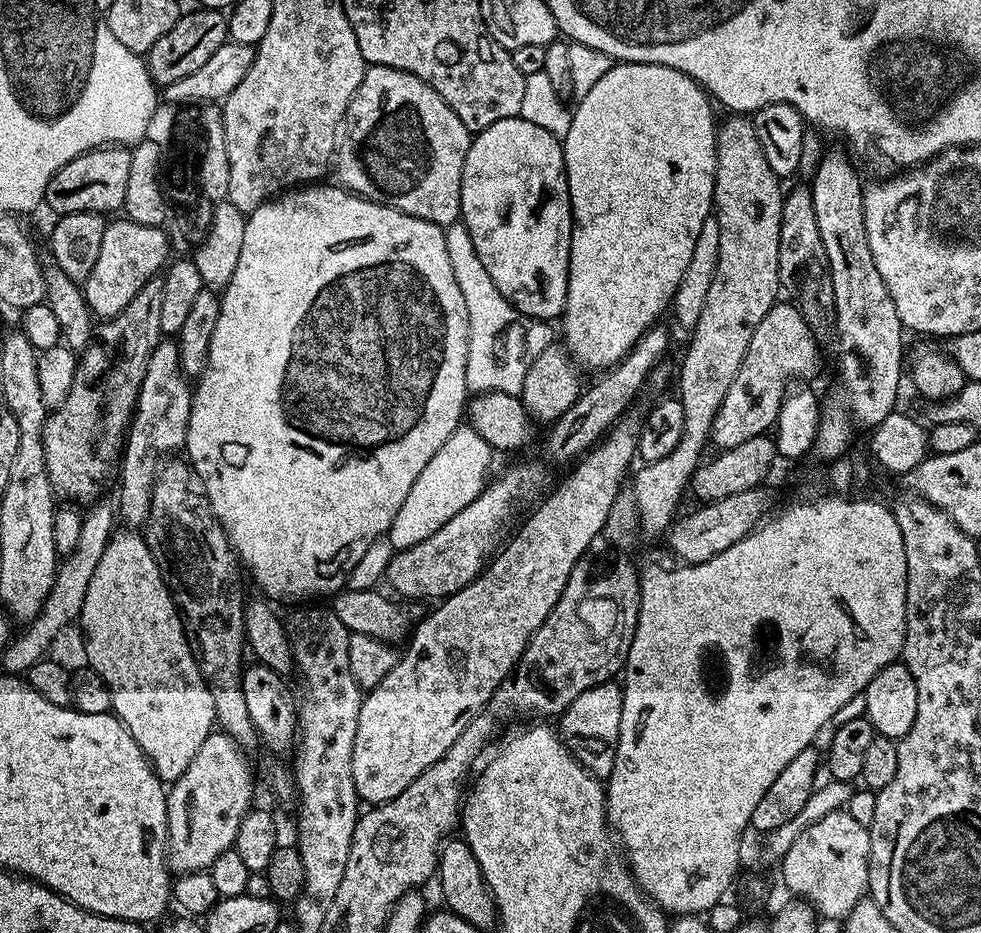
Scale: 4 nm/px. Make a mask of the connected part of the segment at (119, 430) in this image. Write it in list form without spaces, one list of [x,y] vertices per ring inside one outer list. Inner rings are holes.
[[[157,274],[134,294],[130,306],[105,319],[95,329],[91,344],[79,353],[76,377],[62,406],[51,409],[42,430],[46,474],[61,501],[91,506],[101,499],[104,487],[120,471],[128,428],[146,374],[146,362],[162,339],[163,275]]]

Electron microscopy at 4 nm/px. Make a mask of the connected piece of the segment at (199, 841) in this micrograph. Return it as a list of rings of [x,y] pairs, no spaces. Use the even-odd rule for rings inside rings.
[[[213,730],[194,759],[167,789],[168,867],[173,873],[211,869],[222,853],[235,845],[238,822],[253,807],[252,774],[239,745],[225,732]]]

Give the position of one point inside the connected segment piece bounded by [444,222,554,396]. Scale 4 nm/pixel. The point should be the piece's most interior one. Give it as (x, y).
(502, 342)

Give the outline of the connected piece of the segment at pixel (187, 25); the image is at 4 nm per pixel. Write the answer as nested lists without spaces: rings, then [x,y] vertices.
[[[200,6],[197,9],[197,12],[185,11],[180,21],[166,34],[162,34],[162,38],[158,38],[158,42],[154,42],[152,49],[146,53],[148,73],[152,75],[153,84],[157,86],[173,84],[178,82],[178,78],[186,78],[186,74],[194,74],[194,70],[199,70],[214,55],[214,50],[218,50],[218,46],[229,43],[227,15],[215,8]]]

